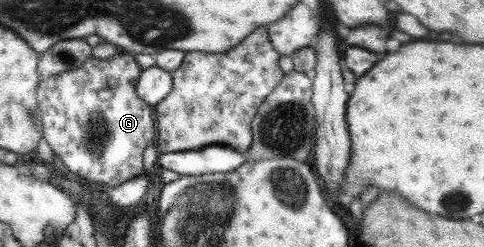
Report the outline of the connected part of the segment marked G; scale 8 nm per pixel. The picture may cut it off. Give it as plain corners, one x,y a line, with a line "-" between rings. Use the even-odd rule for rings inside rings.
117,53
114,57
110,59
87,59
82,66
77,69
66,71
54,76
48,76
44,79
42,83
38,84
38,91
36,92
36,101
39,109
39,121
41,125
41,137
50,146
53,155
56,155
60,161
64,164
65,172
81,180
81,182
86,183
90,186
110,189
132,179
133,176
139,176
144,172
142,168
142,151
149,143
154,143
155,137
155,121
153,118
153,108
147,103
144,103
135,93
135,85
137,82
138,74
140,74
140,69
134,62
132,54
128,53

